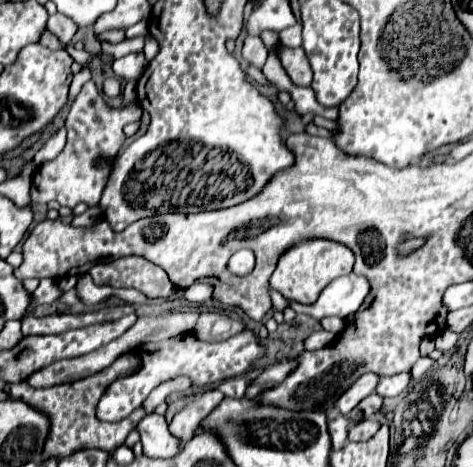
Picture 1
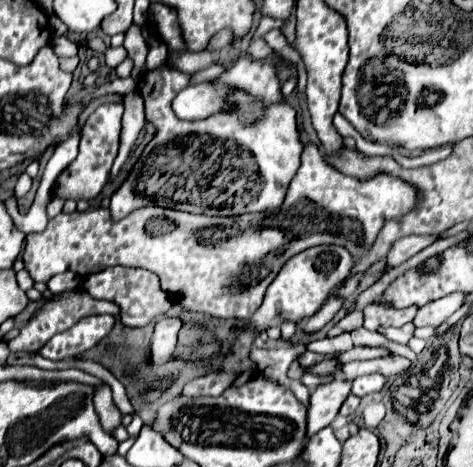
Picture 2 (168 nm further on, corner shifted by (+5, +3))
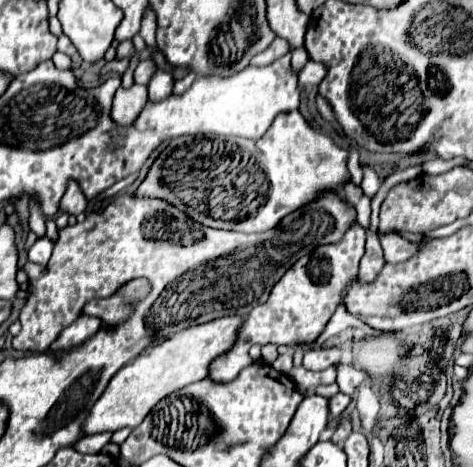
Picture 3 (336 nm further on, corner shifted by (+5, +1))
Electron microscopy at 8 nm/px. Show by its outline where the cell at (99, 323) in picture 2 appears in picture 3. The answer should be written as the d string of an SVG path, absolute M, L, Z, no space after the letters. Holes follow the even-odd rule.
M81 316L77 318L77 322L69 324L57 338L57 342L53 342L51 350L67 350L73 346L79 346L83 340L87 340L91 334L95 334L101 328L101 320L93 318L93 316Z

